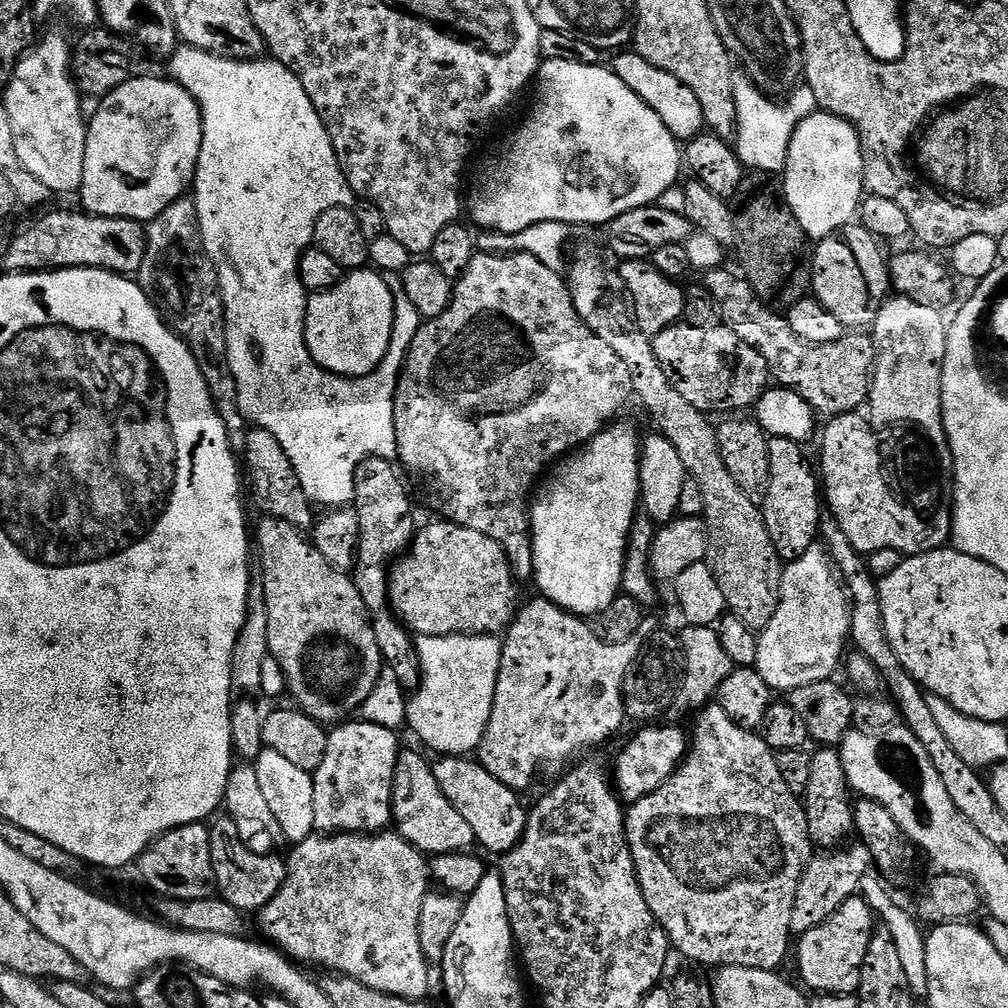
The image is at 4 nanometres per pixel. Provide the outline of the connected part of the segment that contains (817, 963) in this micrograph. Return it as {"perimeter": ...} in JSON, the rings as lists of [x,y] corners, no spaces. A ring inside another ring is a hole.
{"perimeter":[[[857,894],[852,896],[822,926],[814,926],[814,930],[799,933],[797,942],[794,944],[794,960],[796,956],[796,968],[800,971],[799,983],[805,989],[813,988],[813,993],[826,996],[851,996],[860,987],[860,967],[862,962],[866,962],[866,950],[872,941],[874,928],[874,913],[870,906],[863,900],[862,896]]]}

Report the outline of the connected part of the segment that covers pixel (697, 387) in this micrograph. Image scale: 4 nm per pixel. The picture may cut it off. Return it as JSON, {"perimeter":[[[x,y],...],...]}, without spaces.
{"perimeter":[[[681,322],[651,337],[651,342],[652,353],[658,366],[662,366],[662,374],[666,374],[666,382],[670,382],[670,386],[674,386],[674,390],[678,390],[678,394],[682,394],[682,398],[699,412],[743,413],[740,411],[743,408],[751,409],[769,387],[768,367],[762,356],[756,350],[750,350],[750,346],[743,344],[729,328],[692,328],[687,322]]]}

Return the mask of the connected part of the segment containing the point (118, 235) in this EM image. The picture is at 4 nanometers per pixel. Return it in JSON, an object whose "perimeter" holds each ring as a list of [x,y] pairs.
{"perimeter":[[[83,210],[47,212],[9,242],[4,252],[5,273],[56,272],[60,268],[97,268],[127,277],[139,273],[142,258],[146,258],[148,237],[141,221],[121,216],[94,216]]]}

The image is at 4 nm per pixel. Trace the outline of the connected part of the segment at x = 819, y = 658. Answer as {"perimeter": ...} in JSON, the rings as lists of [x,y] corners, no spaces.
{"perimeter":[[[814,546],[810,550],[806,550],[806,554],[802,554],[802,558],[797,560],[789,560],[783,565],[780,573],[780,601],[778,606],[774,610],[774,614],[770,618],[770,622],[766,627],[759,629],[756,637],[756,663],[754,665],[756,673],[763,678],[766,686],[772,689],[773,693],[776,694],[787,694],[792,692],[798,686],[810,686],[814,682],[822,682],[823,680],[833,679],[837,674],[836,667],[841,667],[842,656],[840,660],[840,654],[844,650],[846,645],[849,643],[850,637],[848,631],[850,630],[850,622],[852,617],[850,615],[850,601],[845,589],[842,587],[841,581],[838,579],[838,573],[825,549],[820,546]]]}

